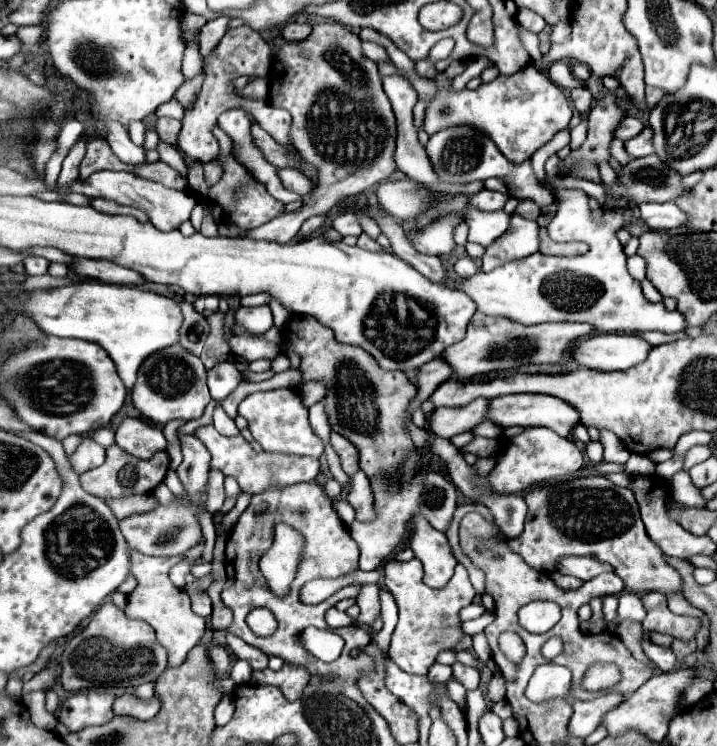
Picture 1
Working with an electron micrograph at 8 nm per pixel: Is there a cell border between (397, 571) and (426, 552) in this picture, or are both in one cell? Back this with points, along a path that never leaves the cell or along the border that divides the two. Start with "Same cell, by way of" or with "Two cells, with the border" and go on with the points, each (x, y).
Two cells, with the border (415, 557), (423, 564), (423, 581), (428, 586), (437, 589), (443, 588), (448, 584), (450, 578), (454, 575), (456, 564), (459, 563)

